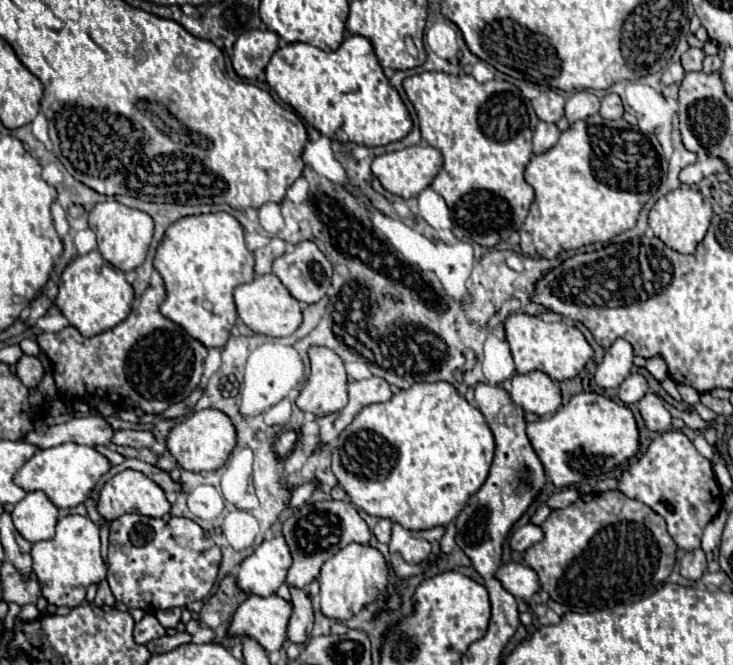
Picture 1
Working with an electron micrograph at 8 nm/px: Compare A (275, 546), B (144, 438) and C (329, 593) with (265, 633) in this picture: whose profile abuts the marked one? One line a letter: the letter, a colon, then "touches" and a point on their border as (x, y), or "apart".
A: touches (260, 596)
B: apart
C: apart

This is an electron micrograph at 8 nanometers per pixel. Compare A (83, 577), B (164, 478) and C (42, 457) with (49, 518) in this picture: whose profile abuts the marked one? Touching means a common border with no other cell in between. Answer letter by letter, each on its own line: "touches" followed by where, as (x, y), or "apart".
A: touches (49, 538)
B: apart
C: touches (46, 496)

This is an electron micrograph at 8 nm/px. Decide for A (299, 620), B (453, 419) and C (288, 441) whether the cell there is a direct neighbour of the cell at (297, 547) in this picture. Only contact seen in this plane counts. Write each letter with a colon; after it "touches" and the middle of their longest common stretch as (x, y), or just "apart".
A: touches (297, 587)
B: touches (353, 505)
C: apart

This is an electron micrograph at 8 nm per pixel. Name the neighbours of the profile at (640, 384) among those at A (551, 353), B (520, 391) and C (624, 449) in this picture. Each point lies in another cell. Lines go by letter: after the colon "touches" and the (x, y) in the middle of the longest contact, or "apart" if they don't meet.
A: apart
B: apart
C: touches (622, 403)

